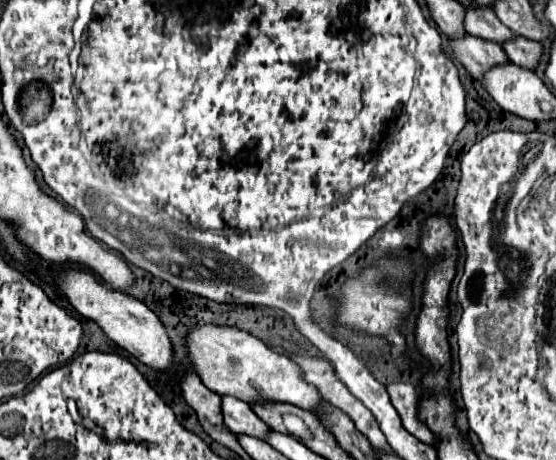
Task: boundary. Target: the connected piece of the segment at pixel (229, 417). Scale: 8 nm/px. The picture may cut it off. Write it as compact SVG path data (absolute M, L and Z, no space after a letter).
M222 397L222 413L224 423L226 427L230 427L230 431L266 441L270 427L250 409L248 403L242 403L240 399L234 397Z

